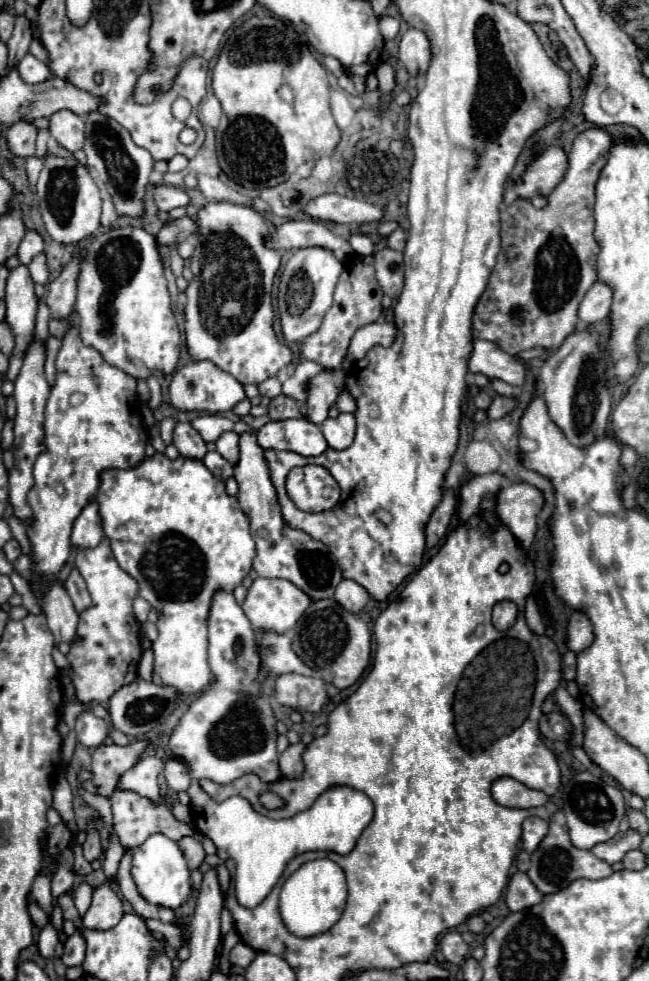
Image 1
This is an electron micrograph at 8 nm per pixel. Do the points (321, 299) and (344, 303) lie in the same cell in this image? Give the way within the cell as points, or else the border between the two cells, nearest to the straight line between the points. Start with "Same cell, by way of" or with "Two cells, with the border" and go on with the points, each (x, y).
Two cells, with the border (300, 344), (311, 333), (315, 333), (319, 329), (324, 316), (331, 308), (338, 280), (344, 271), (344, 263)

